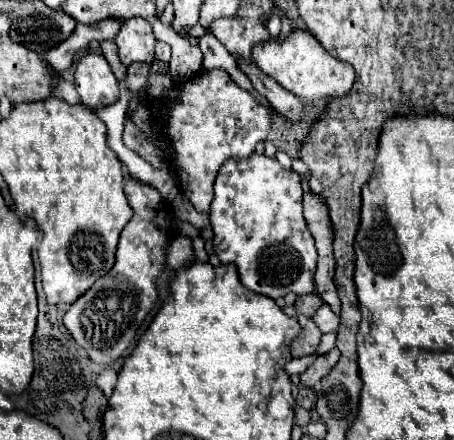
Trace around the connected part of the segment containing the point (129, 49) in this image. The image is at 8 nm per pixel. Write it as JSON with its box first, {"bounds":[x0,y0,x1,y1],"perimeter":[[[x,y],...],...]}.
{"bounds":[116,18,156,66],"perimeter":[[[144,18],[124,20],[116,36],[116,44],[118,44],[118,54],[124,66],[130,66],[132,62],[154,60],[156,38],[152,32],[152,24]]]}

